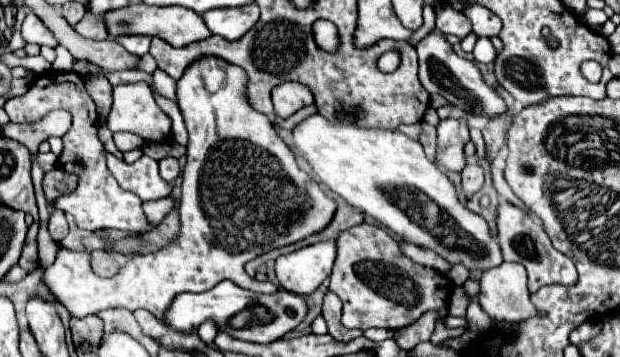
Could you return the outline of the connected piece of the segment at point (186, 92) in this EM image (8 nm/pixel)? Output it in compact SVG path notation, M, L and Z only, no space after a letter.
M201 57L195 61L195 65L187 67L183 77L177 81L179 109L189 131L187 165L183 169L179 205L181 231L167 247L149 255L135 255L127 259L121 265L121 271L111 279L103 279L93 273L91 261L85 259L85 253L89 251L75 253L61 247L55 263L47 267L43 281L73 317L85 317L93 311L109 307L125 307L131 311L147 309L159 321L165 321L165 313L179 293L209 291L225 279L255 293L275 293L277 287L273 283L259 283L245 273L243 265L267 251L315 235L331 223L337 203L325 195L323 187L309 173L299 169L295 155L285 141L279 139L269 117L247 105L247 97L243 93L245 85L245 71L219 57Z

